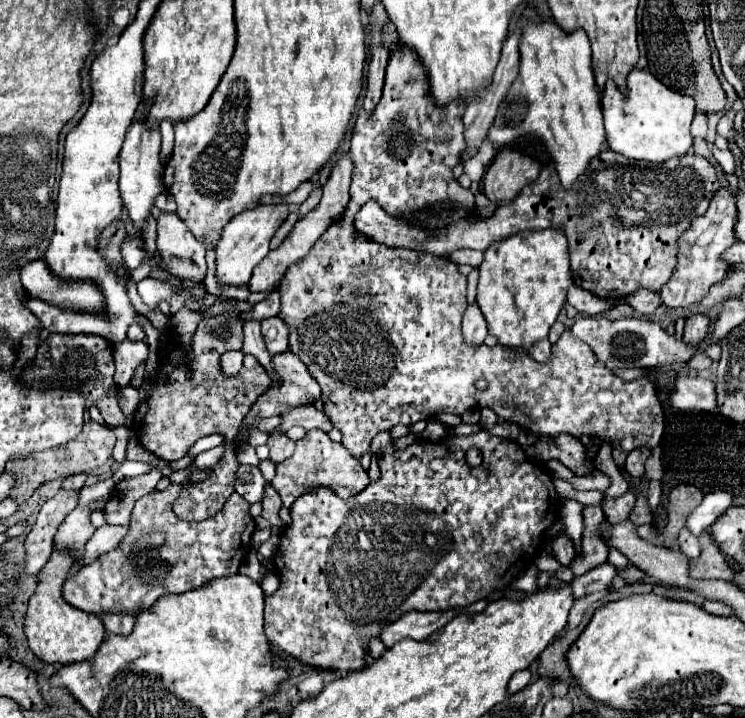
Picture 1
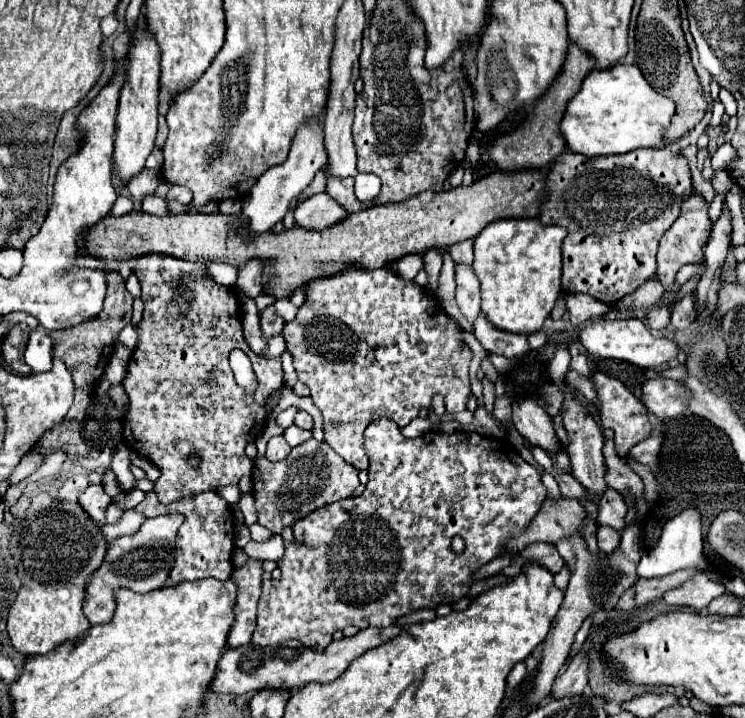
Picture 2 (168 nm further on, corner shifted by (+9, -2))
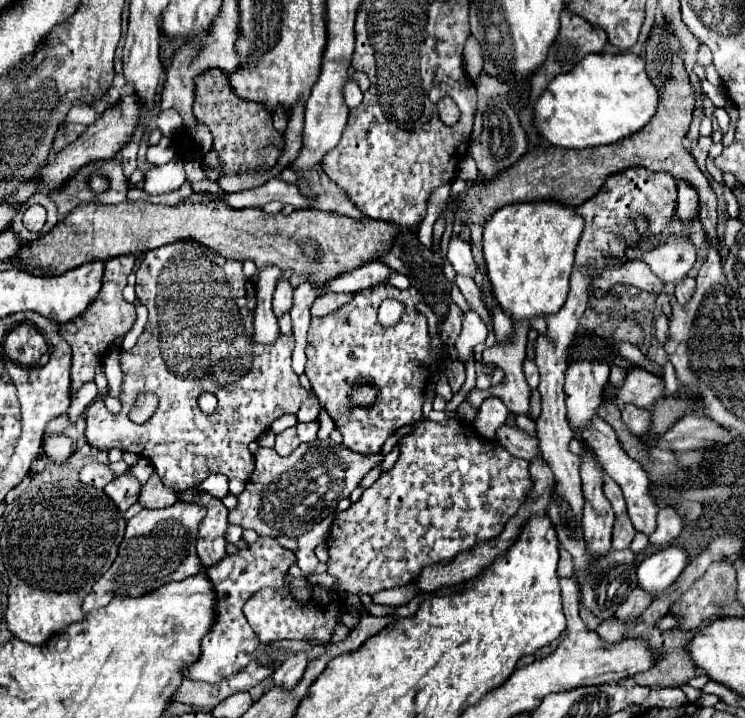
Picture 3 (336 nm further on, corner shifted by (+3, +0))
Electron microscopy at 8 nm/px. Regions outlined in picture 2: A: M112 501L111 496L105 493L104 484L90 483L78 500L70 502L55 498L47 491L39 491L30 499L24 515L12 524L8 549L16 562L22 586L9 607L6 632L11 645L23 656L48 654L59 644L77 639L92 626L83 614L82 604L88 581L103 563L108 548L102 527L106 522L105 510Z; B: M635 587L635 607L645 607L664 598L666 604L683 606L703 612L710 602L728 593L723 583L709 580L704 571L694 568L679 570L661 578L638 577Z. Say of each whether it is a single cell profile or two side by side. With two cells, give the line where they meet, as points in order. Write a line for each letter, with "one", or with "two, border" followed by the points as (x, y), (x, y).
A: two, border (78, 500), (84, 510), (102, 526)
B: two, border (696, 571), (682, 583), (669, 589), (663, 597)

